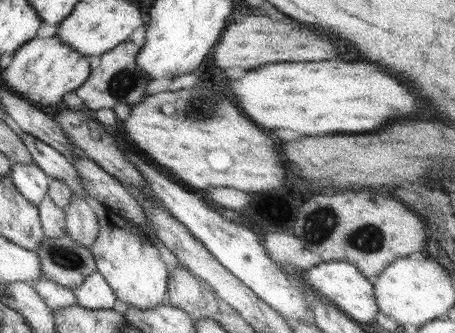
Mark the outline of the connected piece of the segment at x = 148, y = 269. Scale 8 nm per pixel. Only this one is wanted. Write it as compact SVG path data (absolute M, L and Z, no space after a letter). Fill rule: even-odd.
M100 207L95 215L99 220L100 231L95 242L89 247L94 256L96 269L113 289L119 304L131 305L136 309L151 309L166 301L168 267L160 258L156 236L148 235L139 225L116 212Z

